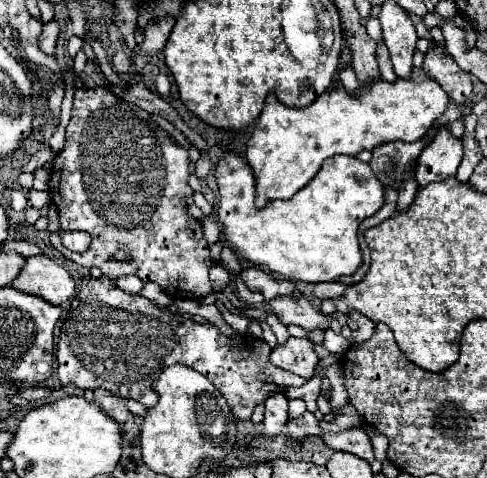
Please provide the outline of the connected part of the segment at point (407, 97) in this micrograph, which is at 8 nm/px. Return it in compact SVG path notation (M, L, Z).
M413 70L413 76L409 80L397 80L395 84L375 80L373 84L361 86L359 96L349 96L345 88L331 88L327 90L321 98L317 98L311 106L307 108L289 108L281 104L275 94L269 94L263 106L263 112L253 128L253 134L247 142L247 152L245 160L251 166L255 174L255 184L257 184L257 198L255 206L261 210L265 208L267 202L271 200L287 200L295 192L299 192L321 168L325 158L331 158L335 154L347 154L347 156L357 156L361 150L373 150L381 142L417 142L421 140L435 124L435 120L445 112L449 104L449 96L445 90L433 80L429 80L423 70Z

